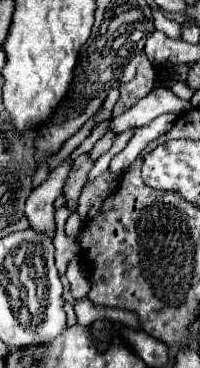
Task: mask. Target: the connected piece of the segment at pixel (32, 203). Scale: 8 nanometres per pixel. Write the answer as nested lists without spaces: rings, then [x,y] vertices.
[[[67,156],[57,168],[53,168],[43,184],[39,184],[25,204],[25,216],[31,222],[31,228],[41,232],[55,232],[55,198],[63,192],[63,186],[69,178],[69,172],[73,168],[73,158]]]

